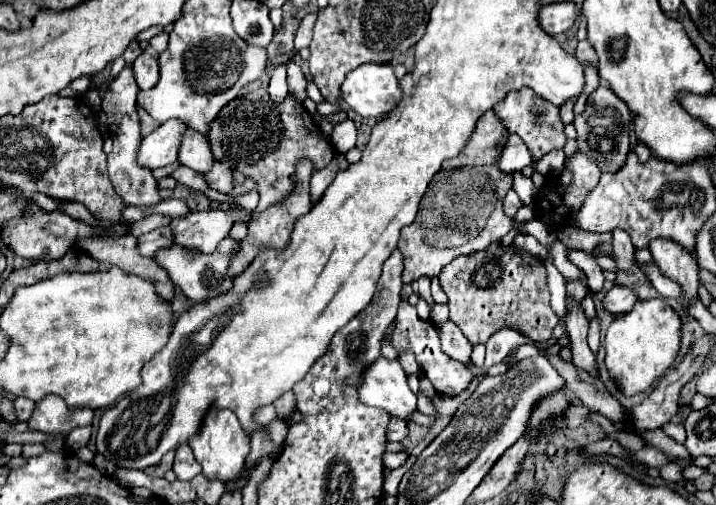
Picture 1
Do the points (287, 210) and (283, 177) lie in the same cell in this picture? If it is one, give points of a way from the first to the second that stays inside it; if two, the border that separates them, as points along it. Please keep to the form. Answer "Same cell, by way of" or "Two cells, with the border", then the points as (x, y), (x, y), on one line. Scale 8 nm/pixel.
Two cells, with the border (255, 211), (262, 212), (270, 207), (278, 206), (292, 194), (295, 187), (295, 174), (298, 163), (308, 160), (311, 163), (313, 172)

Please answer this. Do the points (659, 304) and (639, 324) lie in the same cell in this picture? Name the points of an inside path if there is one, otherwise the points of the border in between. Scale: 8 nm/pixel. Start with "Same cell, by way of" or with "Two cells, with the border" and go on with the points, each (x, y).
Same cell, by way of (646, 318), (640, 325)

